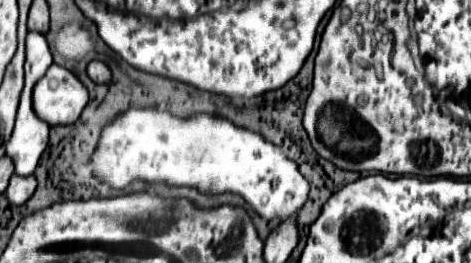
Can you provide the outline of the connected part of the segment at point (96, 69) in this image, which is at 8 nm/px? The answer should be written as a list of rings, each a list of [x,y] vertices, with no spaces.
[[[91,60],[87,66],[87,74],[93,82],[97,84],[107,84],[111,80],[111,70],[107,68],[107,64],[99,62],[99,60]]]

